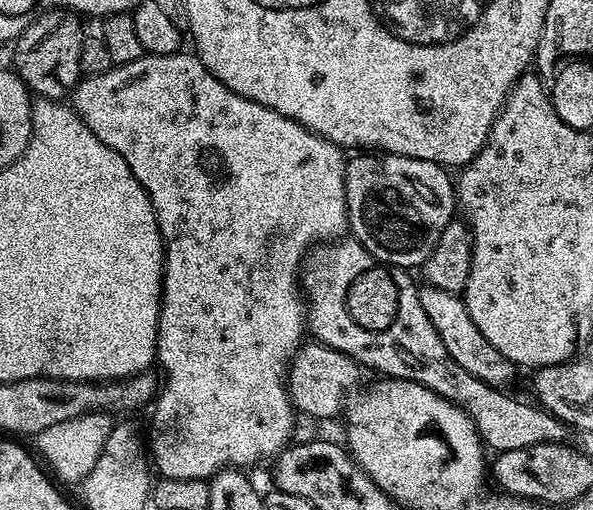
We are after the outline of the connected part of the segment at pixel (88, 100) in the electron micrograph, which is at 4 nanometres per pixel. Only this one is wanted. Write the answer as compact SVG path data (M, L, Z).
M179 52L179 53L177 53L177 54L146 54L146 55L145 55L145 56L143 56L143 57L141 57L141 58L137 58L137 59L136 59L136 60L132 60L132 61L131 61L131 62L129 62L129 63L128 63L128 64L124 64L124 65L123 65L123 66L119 66L119 65L117 65L117 64L115 64L115 65L113 65L113 66L111 66L111 68L110 68L110 70L109 70L109 71L108 71L108 72L104 72L104 73L103 73L103 74L91 74L91 75L89 75L89 76L86 76L86 77L83 77L83 78L82 78L82 79L81 79L81 81L79 81L79 83L78 83L78 85L77 85L77 86L75 86L75 87L74 87L74 89L73 89L73 91L72 91L72 99L73 99L73 98L74 98L74 102L73 102L73 101L72 101L72 109L74 109L74 110L75 110L75 111L76 111L76 112L77 112L77 113L78 113L78 115L79 115L79 116L81 116L81 118L82 118L82 119L83 119L83 120L84 120L84 124L85 124L85 125L86 125L86 126L87 126L87 128L89 128L89 129L90 129L90 130L91 130L91 131L92 131L92 133L93 133L93 134L95 134L95 136L96 136L96 137L98 137L98 139L99 139L99 140L101 140L101 141L102 141L102 142L103 142L103 143L104 143L104 144L108 144L108 148L112 148L112 149L113 149L113 150L114 150L114 151L116 151L116 152L117 152L117 154L119 154L119 155L120 155L120 156L124 156L124 160L125 160L125 161L126 161L126 163L127 163L127 164L128 164L128 168L129 168L129 169L130 169L130 171L132 171L132 173L133 173L133 174L134 174L134 175L135 175L135 176L136 176L136 180L140 180L140 184L141 184L141 185L142 185L142 186L143 186L143 187L144 187L144 188L145 188L145 189L146 189L146 195L147 195L147 196L149 196L149 197L150 197L150 203L151 203L151 204L152 204L152 208L153 208L153 209L154 209L154 215L155 215L155 216L156 216L156 220L157 220L157 221L158 221L158 230L159 230L159 231L160 231L160 233L161 233L161 234L162 234L162 244L163 244L163 247L164 247L164 269L163 269L163 271L162 271L162 305L161 305L161 307L160 307L160 309L159 309L159 311L158 311L158 321L157 321L157 323L156 323L156 329L158 329L158 358L157 358L157 354L156 354L156 362L159 362L159 364L160 364L160 365L162 365L162 370L163 370L163 371L162 371L162 370L161 370L161 373L162 373L162 374L163 374L163 375L164 375L164 381L163 381L163 382L162 382L162 383L161 383L161 386L160 386L160 389L159 389L159 391L158 391L158 393L157 393L157 395L156 395L156 401L155 401L155 402L154 402L154 403L153 403L153 406L152 406L152 411L153 411L153 410L154 410L154 419L152 419L152 420L151 420L151 422L150 422L150 438L149 438L149 434L148 434L148 450L149 450L149 453L150 453L150 454L151 454L151 455L152 455L152 466L153 466L153 469L154 469L154 470L155 470L155 471L157 471L157 473L158 473L158 474L159 474L159 475L161 475L161 477L164 477L164 478L171 478L171 479L172 479L172 480L192 480L192 479L193 479L193 478L204 478L204 479L207 479L207 480L209 480L209 479L211 479L211 478L213 478L213 477L214 477L214 475L215 475L215 474L217 474L217 473L218 473L218 471L220 471L220 470L222 470L222 469L225 469L225 468L247 468L247 467L246 467L246 466L250 466L250 465L252 465L252 464L253 464L253 462L258 462L258 461L260 461L260 460L261 460L261 458L267 458L267 460L268 460L268 459L271 459L271 458L272 458L272 457L273 457L273 456L276 456L276 455L277 455L277 454L278 454L278 453L279 453L279 451L281 451L281 450L284 450L284 449L286 449L286 447L287 447L287 445L288 445L288 443L289 443L289 442L290 442L290 441L291 441L291 438L292 438L292 429L293 429L293 426L294 426L294 422L295 422L295 415L296 415L296 411L295 411L295 409L294 409L294 407L293 407L293 405L292 405L292 403L291 403L291 401L290 401L290 395L289 395L289 393L288 393L288 384L287 384L287 381L286 381L286 379L287 379L287 376L288 376L288 365L289 365L289 362L290 362L290 359L291 359L291 358L292 358L292 357L293 357L293 354L294 354L294 353L295 353L295 351L297 351L297 350L298 350L298 347L299 347L299 346L301 346L301 345L302 345L302 343L303 343L303 341L304 341L304 335L302 335L302 330L303 330L303 334L304 334L304 304L303 304L303 301L302 301L302 300L301 300L301 299L300 299L300 286L299 286L299 283L298 283L298 282L297 282L297 281L296 281L296 279L297 279L297 278L298 278L298 277L299 277L299 274L300 274L300 265L299 265L299 266L298 266L298 261L300 261L300 260L301 260L301 258L302 258L302 253L304 253L304 252L305 252L305 250L306 250L306 248L307 248L307 247L308 247L308 246L310 246L310 245L312 245L312 244L313 244L313 242L316 242L316 241L318 241L318 240L319 240L319 239L320 239L320 238L326 238L326 239L322 239L322 240L332 240L332 239L335 239L335 238L336 238L336 237L337 237L337 236L338 236L338 235L341 235L341 234L338 234L338 233L340 233L340 232L341 232L341 230L343 230L343 231L345 231L345 230L346 230L346 229L347 229L347 226L348 226L348 223L347 223L347 220L346 220L346 162L345 162L345 161L344 161L344 157L343 157L343 158L342 158L342 154L343 154L343 151L342 151L342 150L341 150L341 149L339 149L339 147L337 147L337 146L335 146L335 145L334 145L334 143L332 143L332 142L329 142L329 141L328 141L328 140L324 140L324 139L323 139L323 138L321 138L321 137L320 137L320 135L318 135L318 134L313 134L313 133L312 133L312 132L311 132L311 131L310 131L310 130L306 130L306 129L304 129L304 127L302 127L302 126L301 126L301 124L299 124L299 123L298 123L298 122L294 122L294 121L292 121L292 120L291 120L291 118L285 118L285 117L284 117L284 116L280 116L280 112L276 112L276 111L275 111L275 110L273 110L273 109L272 109L272 108L268 108L268 107L267 107L267 106L265 106L265 105L264 105L264 104L256 104L256 103L255 103L255 102L253 102L253 101L252 101L252 100L248 100L248 99L247 99L247 98L245 98L245 97L244 97L244 96L240 96L240 95L239 95L239 94L237 94L237 93L236 93L236 92L232 92L232 91L231 91L231 90L230 90L230 89L229 89L229 88L227 88L227 86L225 86L225 85L224 85L224 84L220 84L220 80L216 80L216 76L212 76L212 72L208 72L208 68L204 68L204 64L203 64L203 63L202 63L202 62L201 62L201 61L200 61L200 59L198 59L198 58L197 58L197 56L195 56L195 55L194 55L194 54L193 54L193 53L190 53L190 54L185 54L185 52Z

